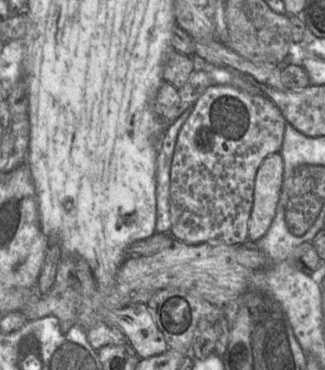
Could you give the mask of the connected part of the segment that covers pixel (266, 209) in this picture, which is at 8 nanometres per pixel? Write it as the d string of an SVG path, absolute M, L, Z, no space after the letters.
M279 152L267 156L259 166L253 206L248 221L248 239L258 241L269 229L283 185L284 161Z

